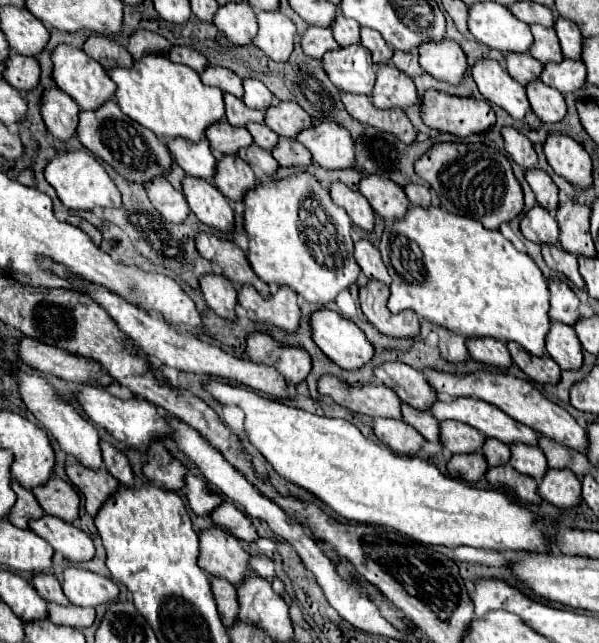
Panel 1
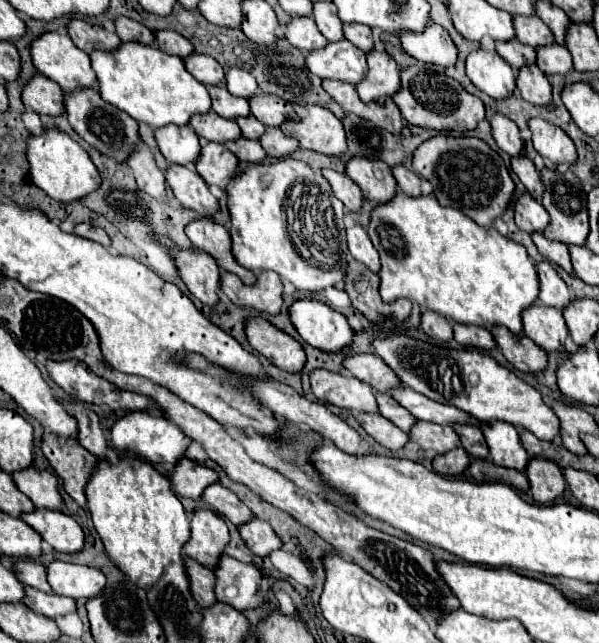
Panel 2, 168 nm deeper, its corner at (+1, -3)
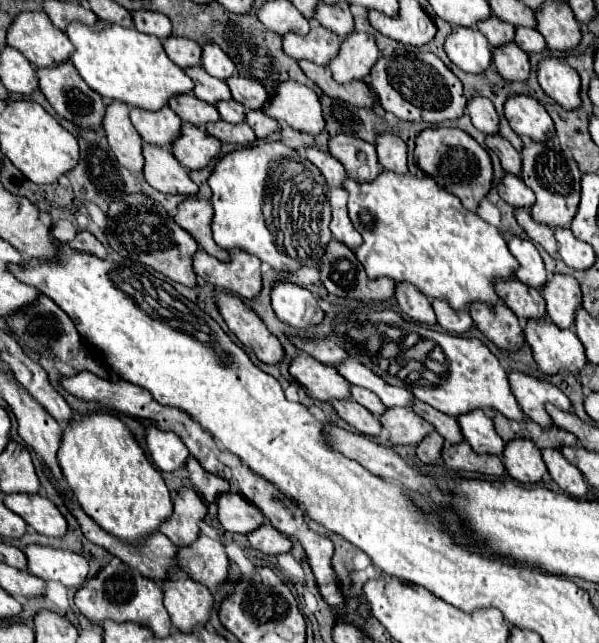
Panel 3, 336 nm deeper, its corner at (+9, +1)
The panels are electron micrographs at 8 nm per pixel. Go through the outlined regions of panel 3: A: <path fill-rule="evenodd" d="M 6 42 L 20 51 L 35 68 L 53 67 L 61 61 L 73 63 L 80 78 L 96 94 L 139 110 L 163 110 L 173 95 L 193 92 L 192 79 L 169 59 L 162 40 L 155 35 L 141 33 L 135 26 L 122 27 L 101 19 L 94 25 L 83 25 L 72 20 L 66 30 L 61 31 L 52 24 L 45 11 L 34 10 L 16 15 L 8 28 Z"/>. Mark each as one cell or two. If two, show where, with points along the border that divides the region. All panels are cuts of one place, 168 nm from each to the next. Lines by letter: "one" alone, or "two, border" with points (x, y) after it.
A: two, border (64, 31), (73, 47), (69, 60)

